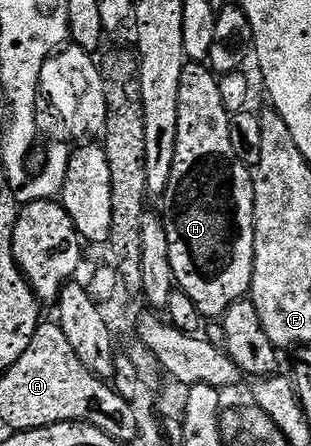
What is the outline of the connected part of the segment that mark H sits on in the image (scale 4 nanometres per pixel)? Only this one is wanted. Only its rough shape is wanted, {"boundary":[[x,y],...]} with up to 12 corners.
{"boundary":[[186,62],[165,228],[207,318],[253,285],[253,171],[219,79]]}

